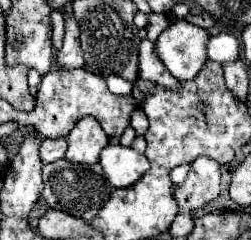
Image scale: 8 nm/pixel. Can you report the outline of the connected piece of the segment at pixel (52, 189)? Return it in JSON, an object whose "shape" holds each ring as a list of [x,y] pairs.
{"shape":[[[57,160],[53,164],[45,164],[43,166],[43,182],[45,182],[43,196],[51,208],[69,212],[87,222],[91,222],[97,216],[97,212],[101,210],[101,206],[105,206],[105,202],[109,200],[111,190],[113,190],[109,186],[109,180],[103,176],[103,170],[99,164],[77,166],[67,160]]]}

